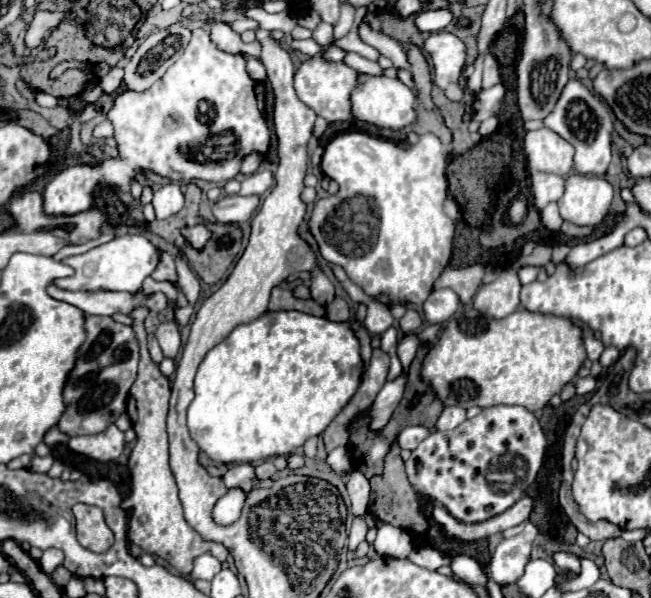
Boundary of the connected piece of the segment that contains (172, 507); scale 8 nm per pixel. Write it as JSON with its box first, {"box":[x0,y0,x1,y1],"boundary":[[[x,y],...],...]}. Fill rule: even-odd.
{"box":[122,306,228,574],"boundary":[[[145,306],[135,308],[130,316],[134,316],[134,332],[140,342],[140,370],[138,380],[134,382],[128,398],[128,416],[132,420],[132,426],[136,430],[136,446],[132,448],[128,470],[132,476],[132,494],[122,502],[122,508],[128,512],[130,520],[130,542],[140,546],[148,554],[156,554],[168,564],[172,564],[180,574],[192,572],[192,562],[204,554],[210,552],[220,562],[226,560],[228,550],[222,544],[216,542],[204,542],[192,526],[184,520],[182,504],[178,498],[176,480],[172,476],[172,470],[168,466],[168,438],[166,438],[166,412],[168,412],[168,400],[170,400],[170,382],[160,372],[160,366],[152,362],[146,346],[146,329],[144,320],[149,310]]]}

